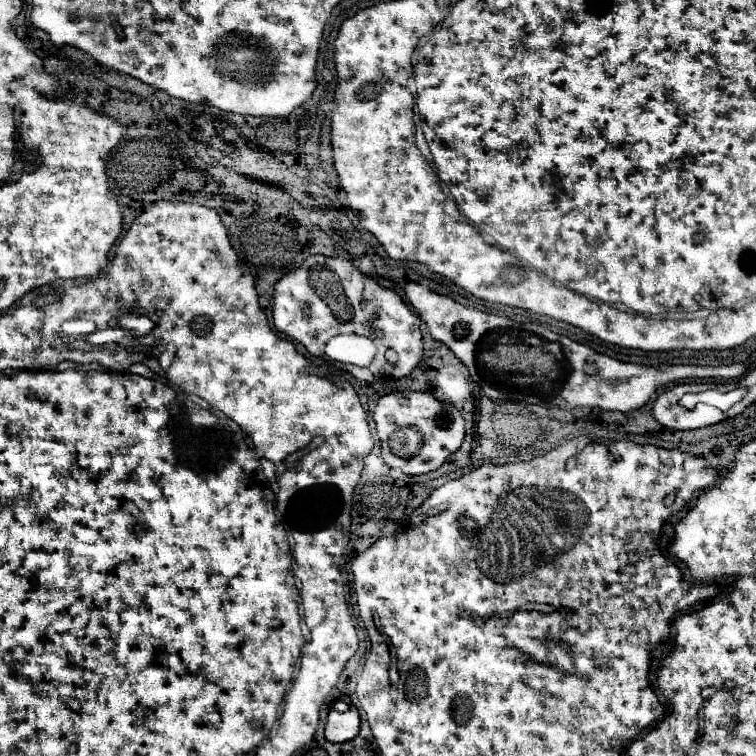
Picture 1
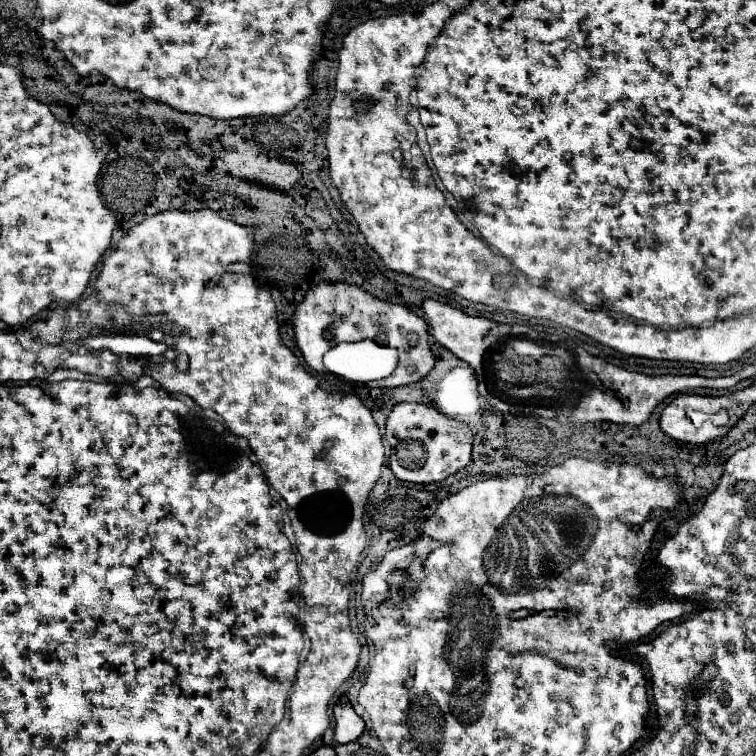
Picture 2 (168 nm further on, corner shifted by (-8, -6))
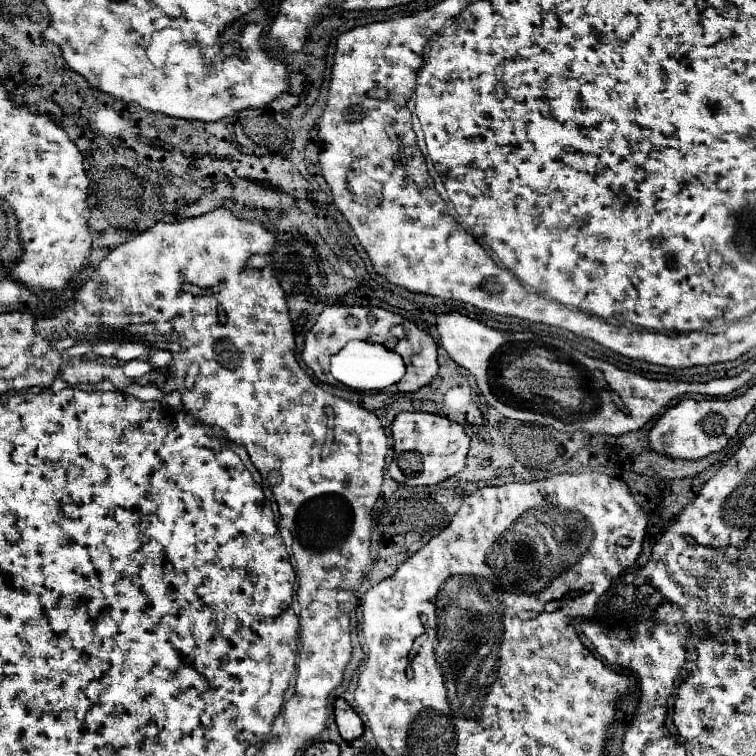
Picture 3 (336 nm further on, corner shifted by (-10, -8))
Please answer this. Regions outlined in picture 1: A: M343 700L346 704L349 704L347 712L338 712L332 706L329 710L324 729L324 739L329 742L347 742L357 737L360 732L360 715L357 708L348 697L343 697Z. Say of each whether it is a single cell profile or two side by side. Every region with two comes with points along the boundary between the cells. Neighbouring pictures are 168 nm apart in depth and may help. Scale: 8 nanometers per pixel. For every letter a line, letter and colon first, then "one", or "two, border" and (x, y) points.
A: one

